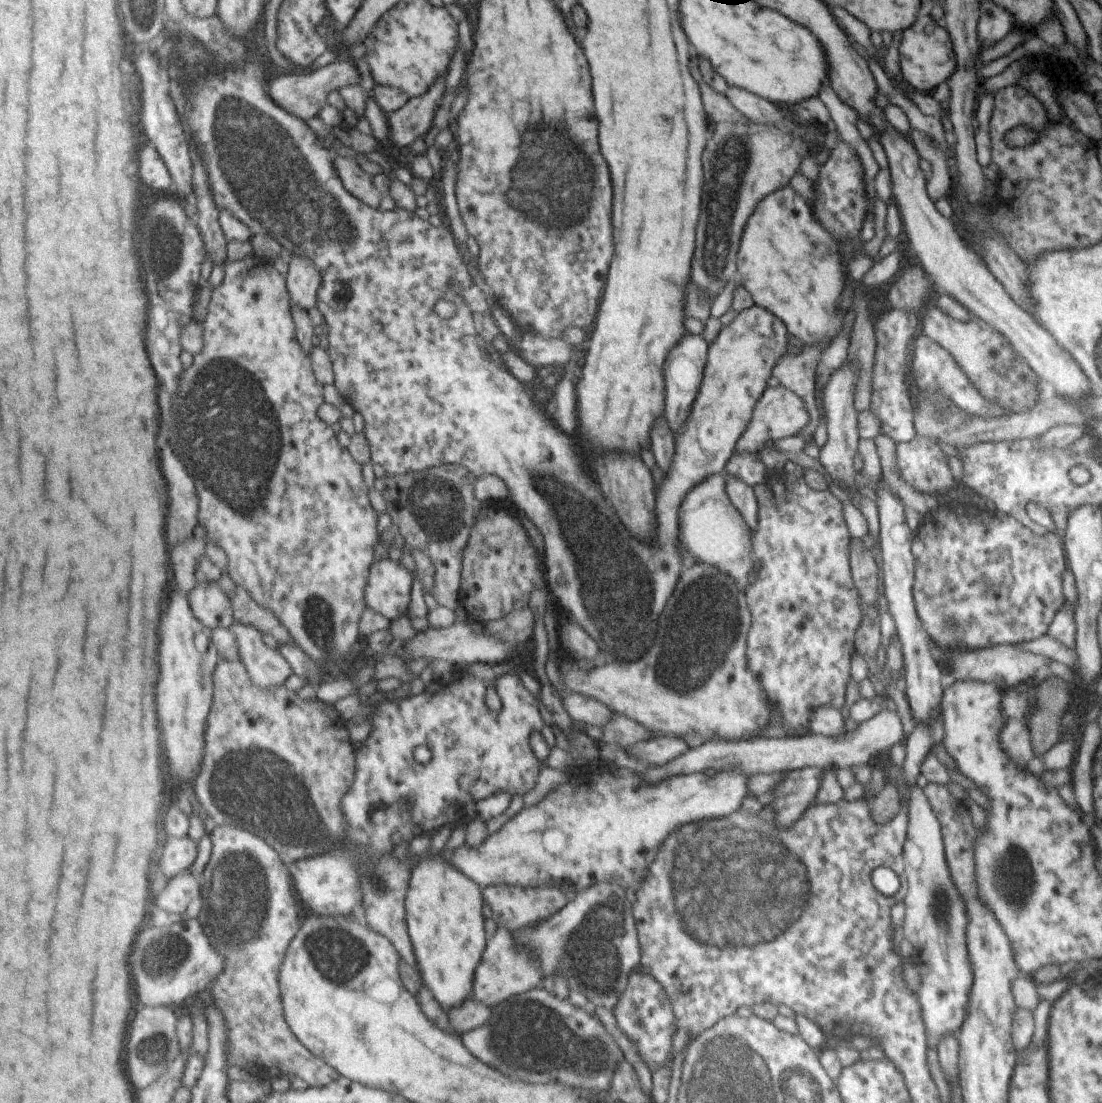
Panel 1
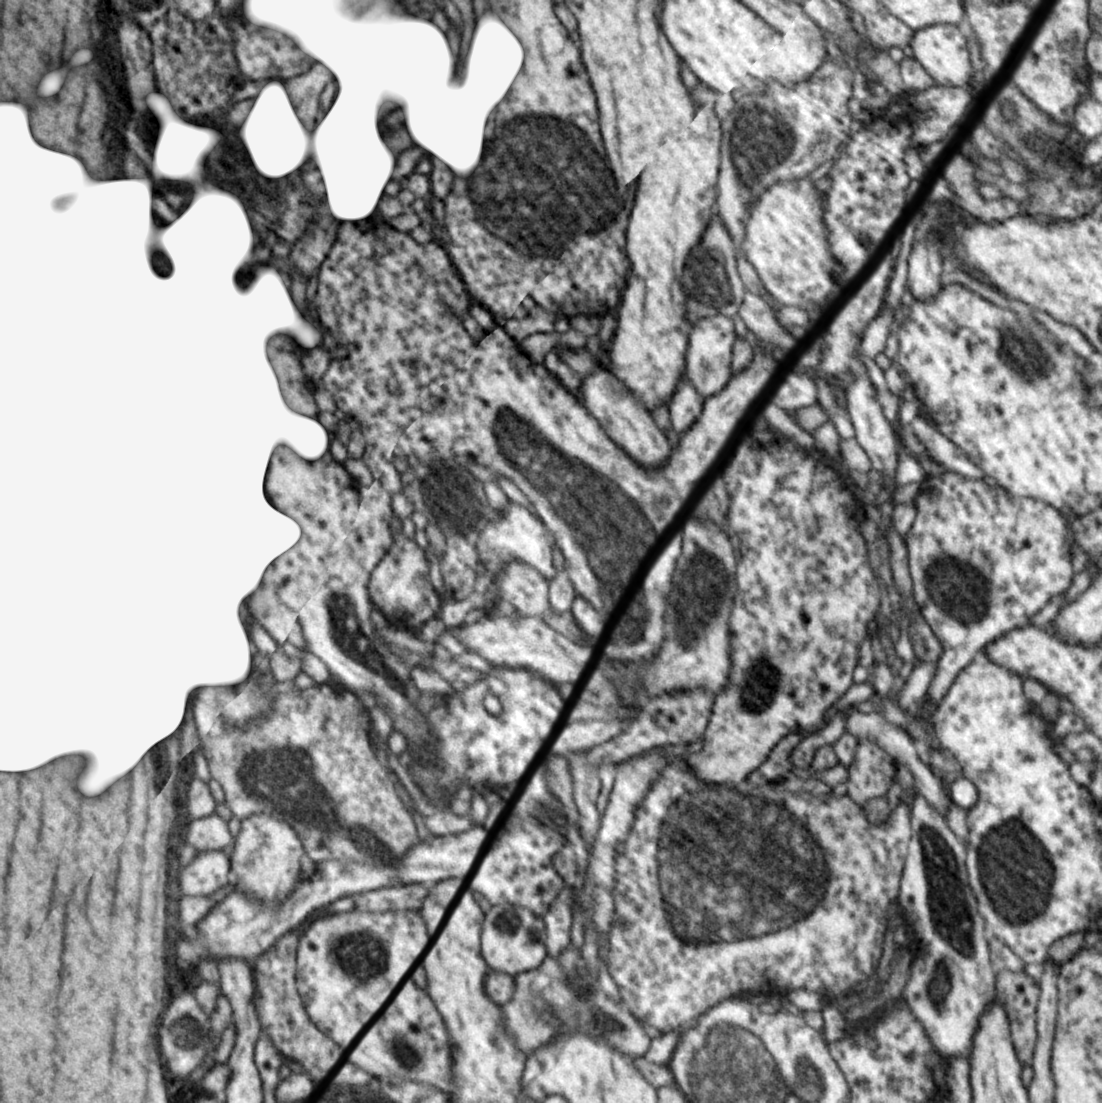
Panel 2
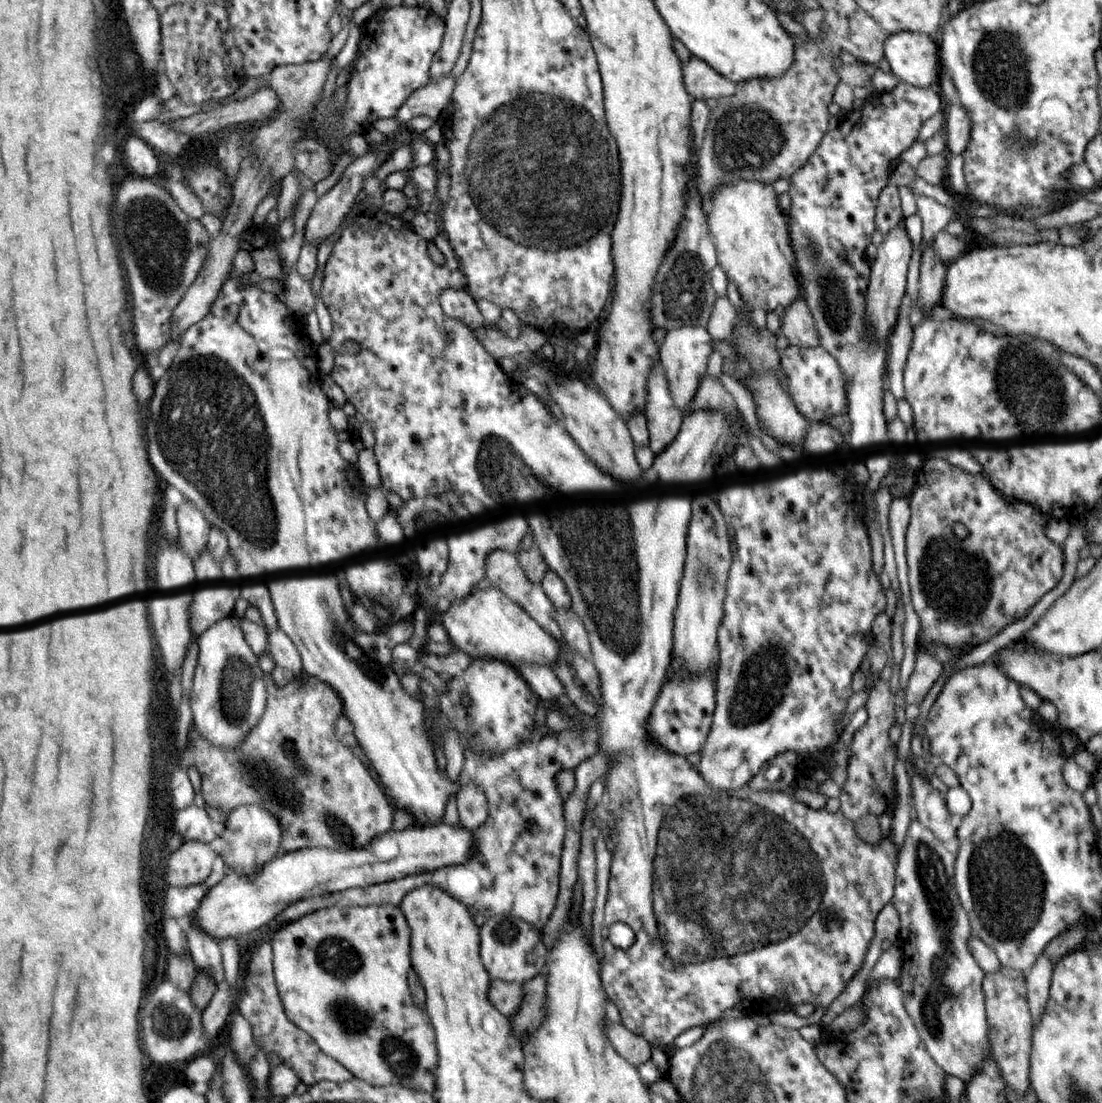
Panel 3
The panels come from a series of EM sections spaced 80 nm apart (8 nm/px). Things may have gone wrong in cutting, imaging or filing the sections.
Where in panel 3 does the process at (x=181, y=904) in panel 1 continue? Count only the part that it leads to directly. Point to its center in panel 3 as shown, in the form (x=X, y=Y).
(x=192, y=864)

